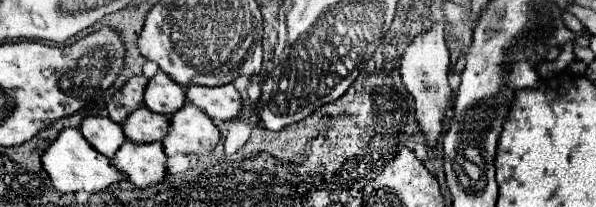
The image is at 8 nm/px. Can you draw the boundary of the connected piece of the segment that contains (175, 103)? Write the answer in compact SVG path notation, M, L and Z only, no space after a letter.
M162 70L156 72L148 80L148 86L144 90L144 106L156 114L172 114L180 110L186 102L184 88L176 84L170 76L166 76Z

